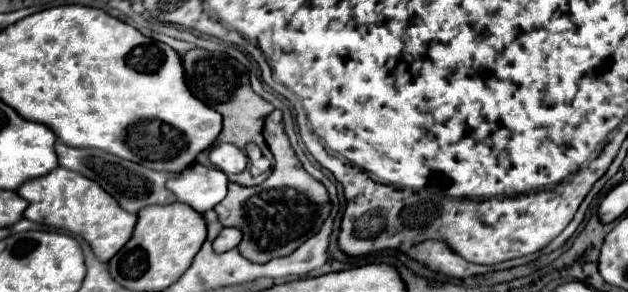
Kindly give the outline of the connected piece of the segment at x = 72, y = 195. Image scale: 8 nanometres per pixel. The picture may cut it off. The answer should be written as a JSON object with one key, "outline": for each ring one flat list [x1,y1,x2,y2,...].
{"outline":[[60,166,46,176,22,184,18,194,30,204,24,212,28,220,82,236,92,246,92,252,100,262,108,262,130,240,136,226,136,216,124,212,124,208,120,208,120,204,116,204,116,200,108,196,108,192,104,192,94,180,86,180,86,176]]}

